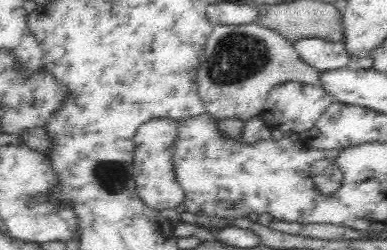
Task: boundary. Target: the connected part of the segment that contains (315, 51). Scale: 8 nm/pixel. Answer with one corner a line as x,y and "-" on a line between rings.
307,38
292,42
292,46
303,63
322,74
351,66
342,40
329,42
324,39

